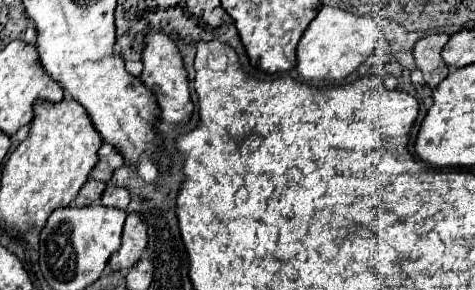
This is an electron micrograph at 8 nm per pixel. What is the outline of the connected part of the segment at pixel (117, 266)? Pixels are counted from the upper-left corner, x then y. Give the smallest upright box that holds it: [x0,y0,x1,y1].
[110,213,148,273]

